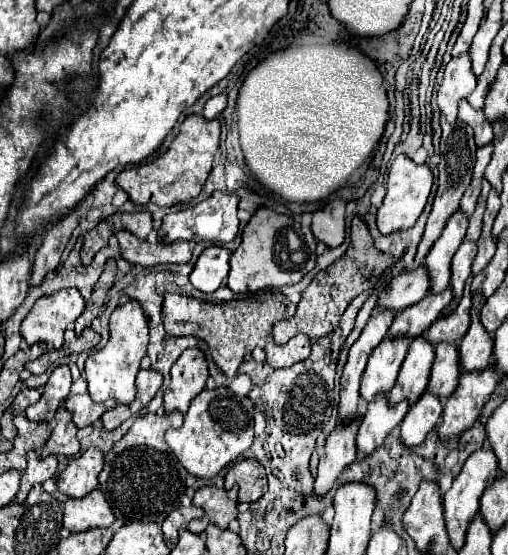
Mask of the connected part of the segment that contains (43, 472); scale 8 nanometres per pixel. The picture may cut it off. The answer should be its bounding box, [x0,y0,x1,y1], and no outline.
[16,452,58,504]

